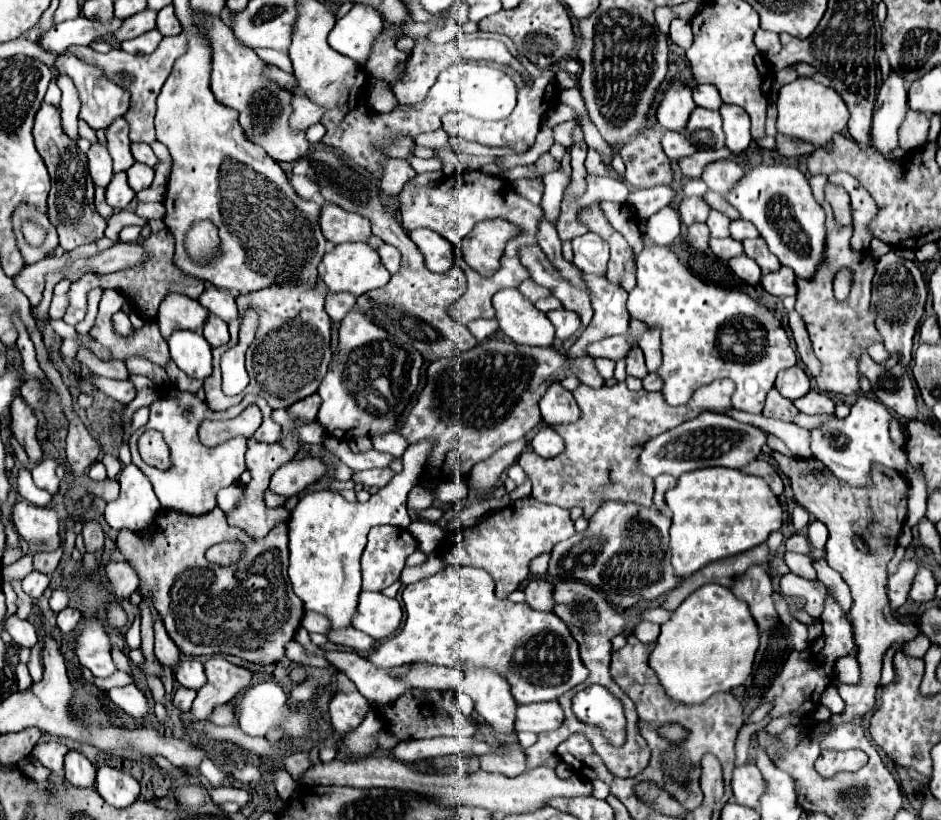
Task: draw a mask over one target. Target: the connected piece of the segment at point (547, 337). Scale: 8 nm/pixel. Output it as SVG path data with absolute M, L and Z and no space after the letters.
M506 288L494 294L492 304L496 308L496 320L500 330L516 344L524 346L552 346L554 326L530 300L518 290Z

